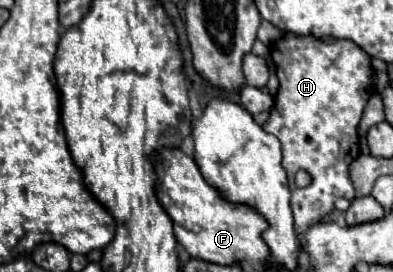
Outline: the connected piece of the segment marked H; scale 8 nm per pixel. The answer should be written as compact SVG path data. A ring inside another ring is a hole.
M286 36L270 46L272 60L276 64L276 74L280 80L280 90L276 94L276 104L270 112L264 130L274 134L282 144L282 166L288 174L290 192L292 192L292 212L296 234L302 236L310 226L322 222L328 214L334 212L334 200L344 196L354 200L354 188L348 178L350 162L360 154L358 150L358 122L366 100L372 96L372 66L364 50L360 50L350 40L336 40L334 44L324 44L312 36ZM296 170L306 170L312 176L310 186L298 188L294 184Z

